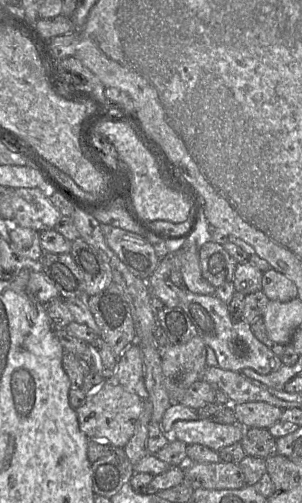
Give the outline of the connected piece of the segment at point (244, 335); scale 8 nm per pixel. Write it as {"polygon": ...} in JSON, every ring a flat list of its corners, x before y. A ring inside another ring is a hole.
{"polygon":[[185,289,180,307,195,326,197,336,214,350,220,368,234,372,251,368,259,374,266,375,277,371,283,365,281,358,255,337,250,324,242,319,234,320,227,304,217,296,195,294]]}

